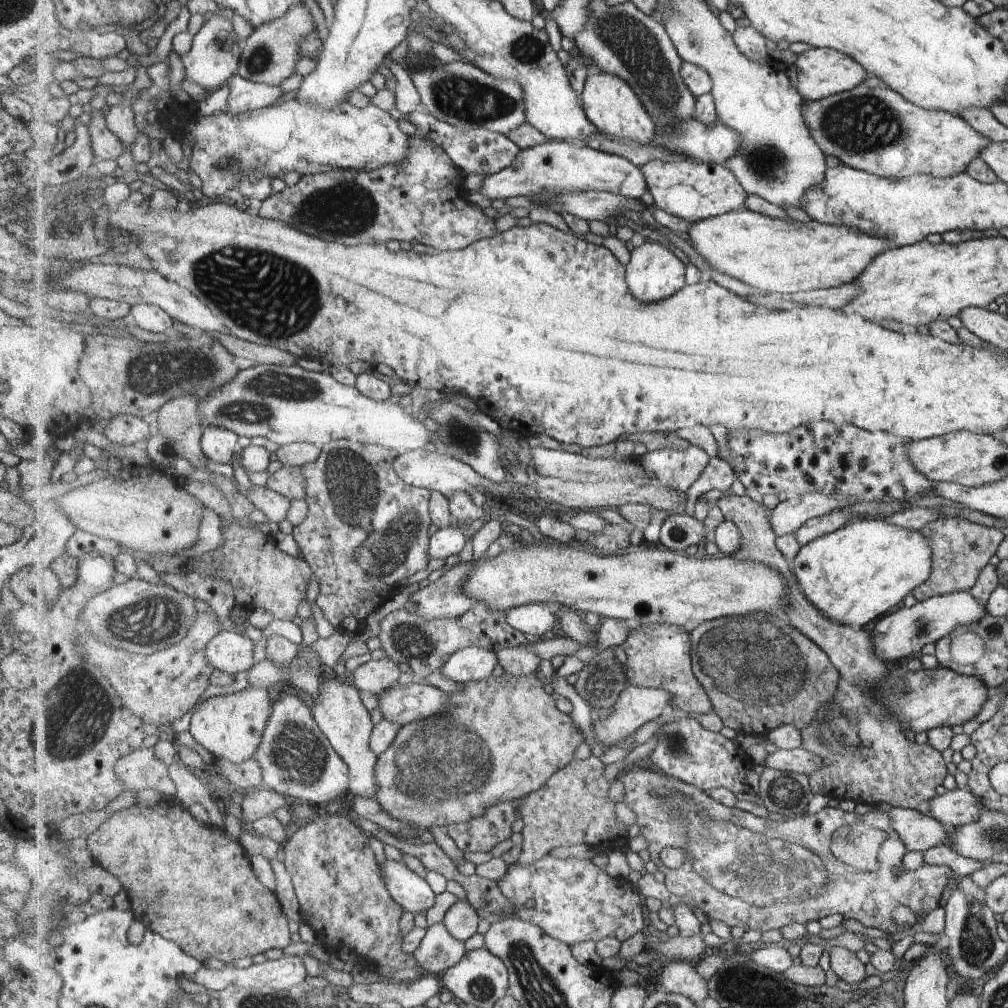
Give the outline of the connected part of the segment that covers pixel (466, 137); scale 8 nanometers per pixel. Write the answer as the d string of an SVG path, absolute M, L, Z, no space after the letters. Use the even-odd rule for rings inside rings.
M417 108L407 115L409 121L415 126L417 134L442 146L458 168L465 171L466 174L471 174L471 172L485 175L495 174L506 166L511 166L521 150L506 134L484 128L466 131L443 122L431 113L423 112L423 108Z

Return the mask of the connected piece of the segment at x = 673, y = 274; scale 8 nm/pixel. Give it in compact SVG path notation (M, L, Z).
M650 241L632 248L631 251L631 262L626 266L626 279L631 292L639 300L646 303L656 303L677 294L682 288L685 288L685 284L687 284L685 282L685 270L687 270L687 266L665 244Z

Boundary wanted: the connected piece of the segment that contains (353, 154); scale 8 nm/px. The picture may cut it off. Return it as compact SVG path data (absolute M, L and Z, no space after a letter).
M287 100L281 104L274 104L270 107L265 107L264 109L259 109L256 111L247 111L241 114L233 114L227 110L217 111L214 115L204 116L204 118L199 118L199 120L191 120L185 130L189 130L189 134L192 137L192 157L190 161L185 163L187 167L193 174L196 174L201 182L201 189L198 194L198 198L202 200L222 200L225 199L225 194L231 192L231 190L238 189L244 177L246 175L251 175L254 171L260 171L265 177L282 178L285 174L289 172L297 172L301 177L305 175L312 175L317 173L326 173L332 169L353 169L353 170L368 170L375 171L380 169L382 166L401 163L402 160L407 156L409 152L409 137L399 128L397 124L397 119L393 118L389 112L379 108L377 105L369 102L366 107L357 108L349 102L344 102L341 106L335 107L334 109L324 109L319 105L314 105L311 103L304 103L303 101Z

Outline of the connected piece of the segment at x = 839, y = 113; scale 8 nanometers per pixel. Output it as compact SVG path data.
M864 83L853 90L823 100L815 102L806 100L803 116L806 118L812 137L825 154L836 156L845 165L885 178L908 177L915 173L935 175L937 178L955 176L965 171L967 165L991 142L979 134L979 131L973 130L970 123L958 115L918 107L890 88L869 88Z

